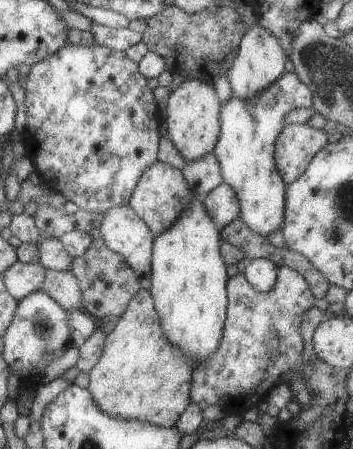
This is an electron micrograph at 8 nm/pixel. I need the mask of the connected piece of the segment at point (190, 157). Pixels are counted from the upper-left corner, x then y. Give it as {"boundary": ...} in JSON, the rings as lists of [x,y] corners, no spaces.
{"boundary":[[[193,79],[182,81],[179,87],[171,91],[164,106],[167,113],[162,122],[167,128],[166,135],[186,162],[195,161],[213,152],[220,131],[221,105],[212,85]]]}

